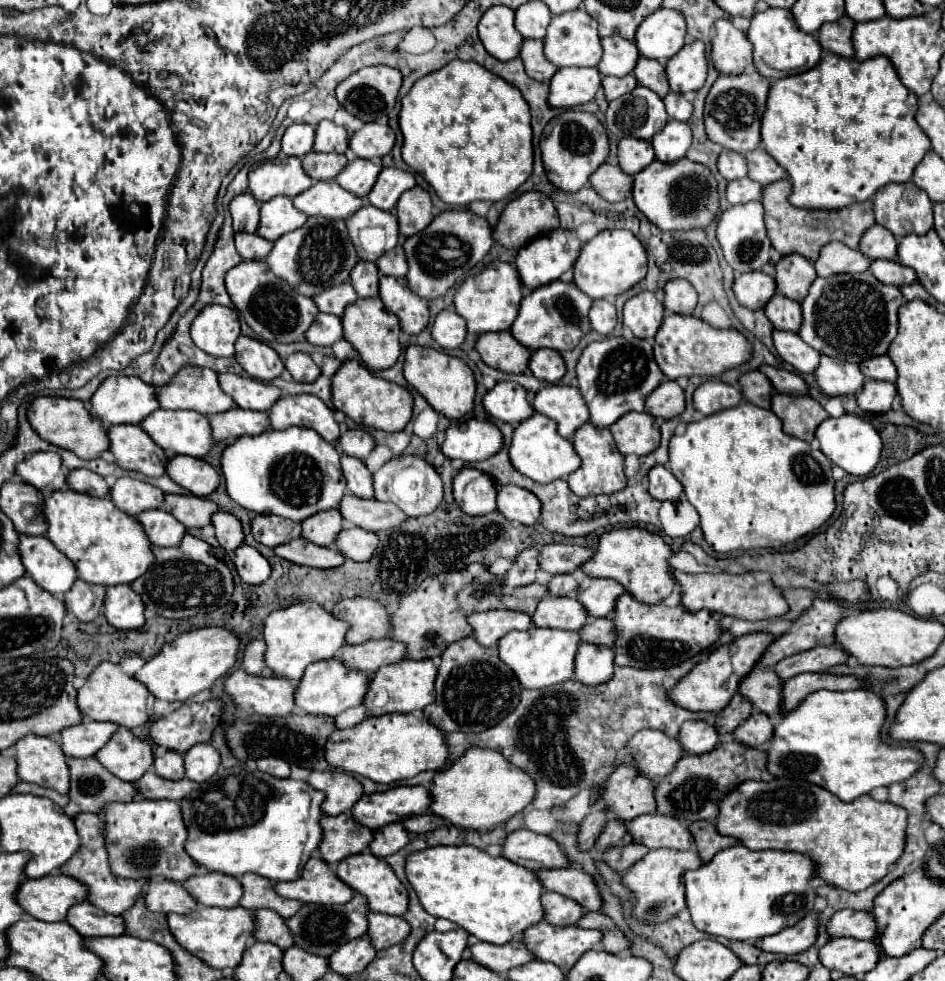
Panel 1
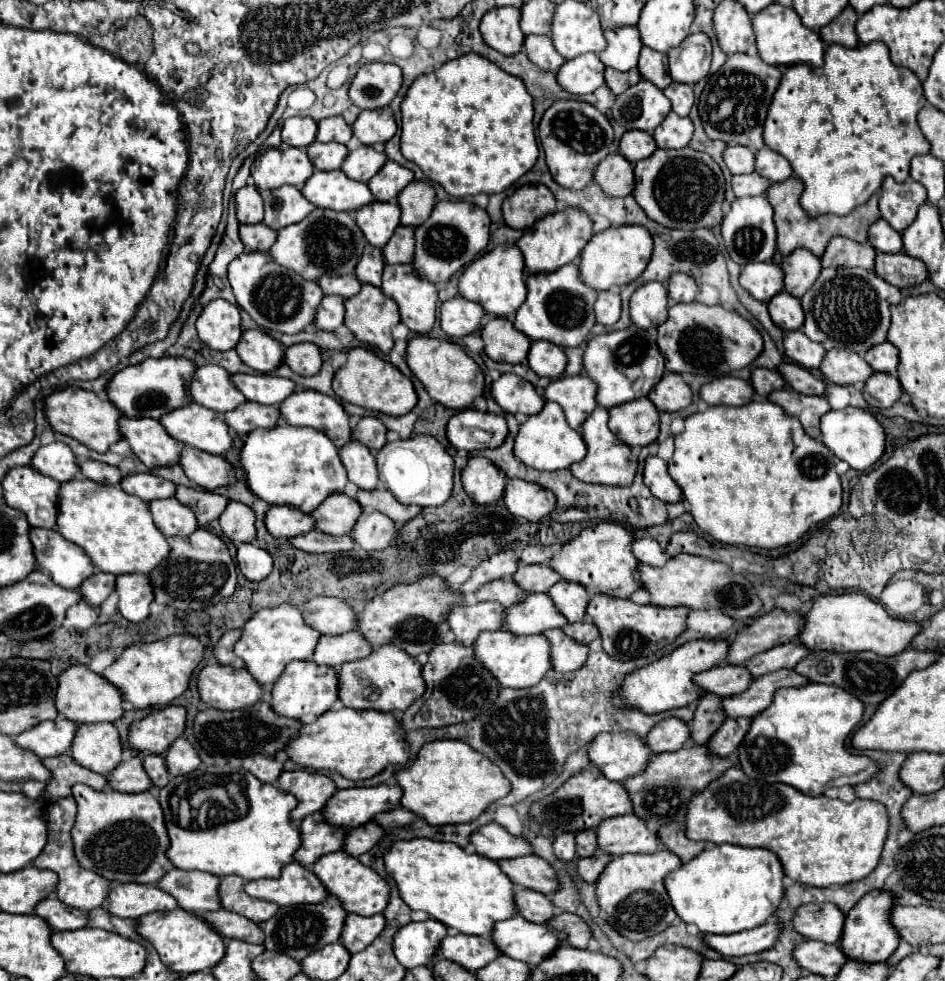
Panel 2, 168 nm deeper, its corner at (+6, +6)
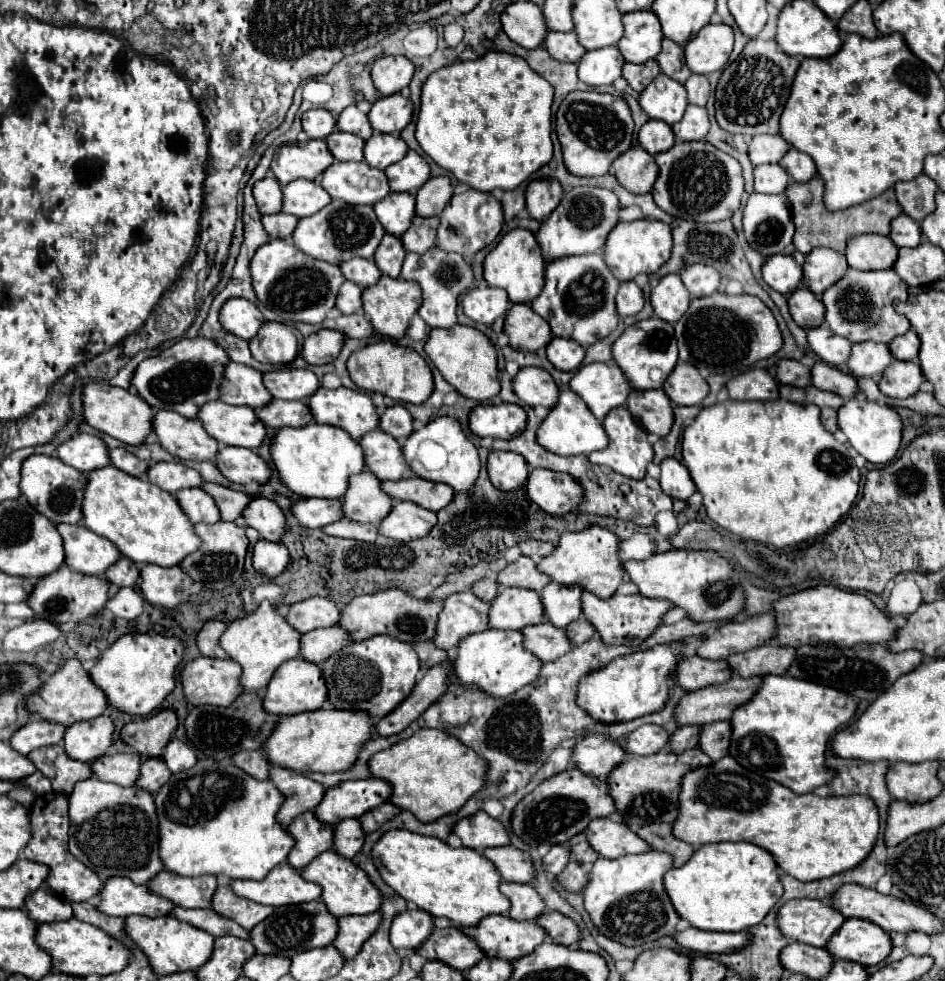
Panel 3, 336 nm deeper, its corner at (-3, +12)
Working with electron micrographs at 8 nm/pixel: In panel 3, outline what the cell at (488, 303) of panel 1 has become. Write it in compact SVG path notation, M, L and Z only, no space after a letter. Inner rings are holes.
M514 228L508 234L504 234L502 242L486 256L484 260L484 278L490 286L504 288L508 292L510 302L522 302L530 304L544 286L544 258L542 250L538 250L538 242L534 238L534 232L526 228Z

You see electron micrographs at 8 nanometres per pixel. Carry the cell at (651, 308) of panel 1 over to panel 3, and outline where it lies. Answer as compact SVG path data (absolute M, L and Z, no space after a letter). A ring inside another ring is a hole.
M668 274L660 278L658 286L652 290L650 302L658 318L676 324L678 318L682 318L682 314L688 310L690 294L678 274Z

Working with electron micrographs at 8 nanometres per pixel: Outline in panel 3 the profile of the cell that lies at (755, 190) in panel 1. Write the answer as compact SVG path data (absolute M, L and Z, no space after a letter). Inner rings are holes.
M780 164L756 166L754 180L756 180L754 182L756 192L766 192L766 194L782 194L790 184L790 176L786 174L786 170L782 170Z

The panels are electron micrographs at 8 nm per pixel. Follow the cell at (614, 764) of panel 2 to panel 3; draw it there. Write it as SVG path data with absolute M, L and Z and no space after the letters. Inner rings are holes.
M598 734L584 736L572 750L572 764L592 778L606 778L622 760L626 760L626 754L618 748L618 742Z

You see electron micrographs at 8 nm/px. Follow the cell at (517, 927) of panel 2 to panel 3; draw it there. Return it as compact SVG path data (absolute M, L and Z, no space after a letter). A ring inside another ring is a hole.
M490 914L478 926L460 928L468 938L474 938L486 958L514 960L530 954L544 942L546 932L534 922L518 922L508 916Z

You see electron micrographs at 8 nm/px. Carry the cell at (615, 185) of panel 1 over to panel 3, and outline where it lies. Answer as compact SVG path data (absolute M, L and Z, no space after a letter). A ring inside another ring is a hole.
M640 146L630 148L612 164L618 182L632 194L648 194L658 178L658 166L654 156Z

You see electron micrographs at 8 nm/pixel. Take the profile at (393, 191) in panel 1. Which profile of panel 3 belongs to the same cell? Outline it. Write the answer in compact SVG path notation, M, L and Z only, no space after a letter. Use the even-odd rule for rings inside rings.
M410 150L400 162L386 168L386 176L394 192L412 192L414 194L430 178L430 166L420 154Z

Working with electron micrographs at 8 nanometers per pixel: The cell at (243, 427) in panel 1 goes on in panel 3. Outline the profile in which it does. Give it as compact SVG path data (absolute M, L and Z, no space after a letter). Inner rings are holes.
M272 400L268 406L258 408L256 416L268 426L268 428L300 428L306 424L312 424L314 418L304 402L286 402L286 400Z

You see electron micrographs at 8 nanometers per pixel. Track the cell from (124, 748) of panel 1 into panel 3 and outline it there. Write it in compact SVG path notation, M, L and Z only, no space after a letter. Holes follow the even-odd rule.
M108 714L76 722L66 728L64 750L74 760L94 762L98 756L110 750L112 732L114 732L114 722Z

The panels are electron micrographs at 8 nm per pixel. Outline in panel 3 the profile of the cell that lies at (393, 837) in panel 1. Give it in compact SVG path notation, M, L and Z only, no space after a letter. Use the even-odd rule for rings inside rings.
M348 818L348 820L342 820L338 826L334 826L332 850L338 852L340 856L352 860L360 852L362 842L364 842L364 832L362 832L362 826L358 820Z

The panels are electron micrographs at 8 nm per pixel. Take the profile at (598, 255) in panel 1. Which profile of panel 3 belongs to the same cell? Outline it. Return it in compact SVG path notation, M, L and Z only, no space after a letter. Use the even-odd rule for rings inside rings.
M634 220L634 222L618 222L618 226L610 232L610 238L604 246L604 258L614 276L622 282L636 278L638 274L654 274L662 264L670 260L672 254L672 232L670 226L660 220Z

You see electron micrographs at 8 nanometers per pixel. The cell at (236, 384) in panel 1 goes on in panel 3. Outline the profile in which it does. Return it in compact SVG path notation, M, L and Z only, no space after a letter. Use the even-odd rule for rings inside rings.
M278 368L266 372L264 384L272 396L280 400L306 400L320 388L316 374L302 368Z

